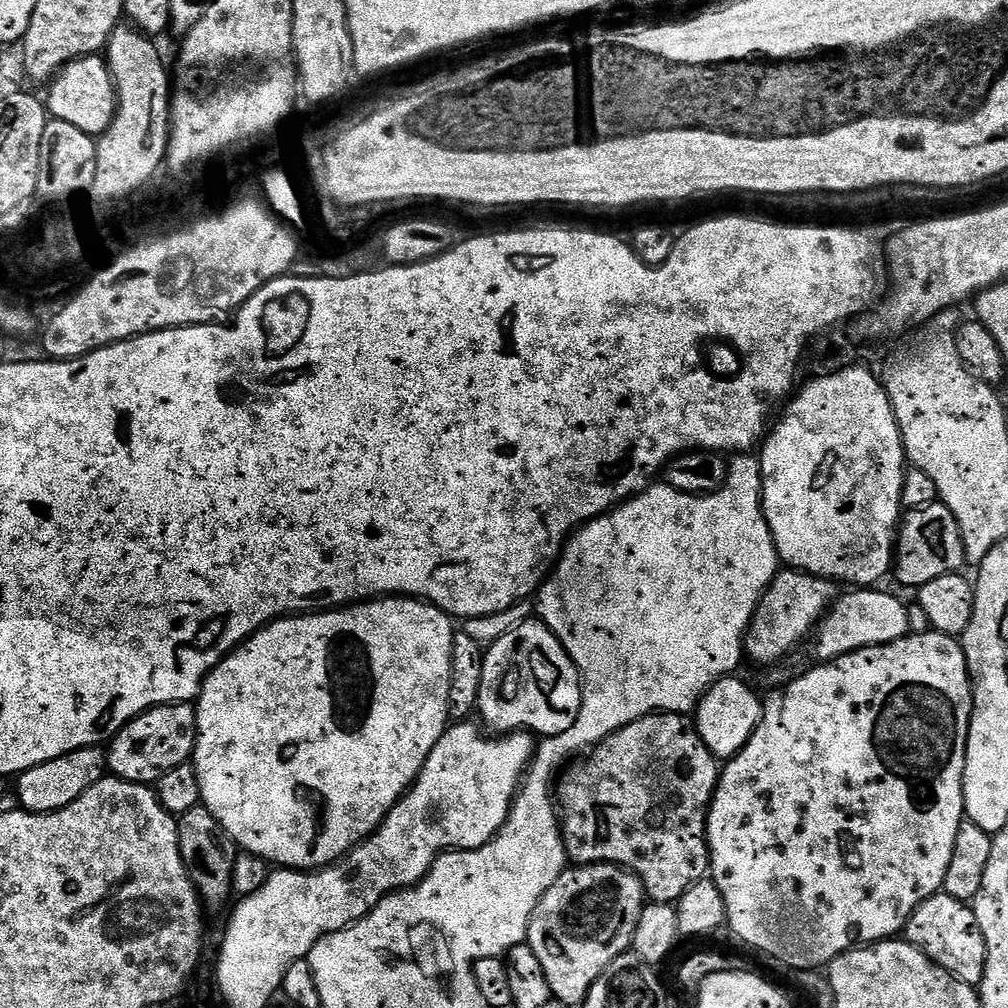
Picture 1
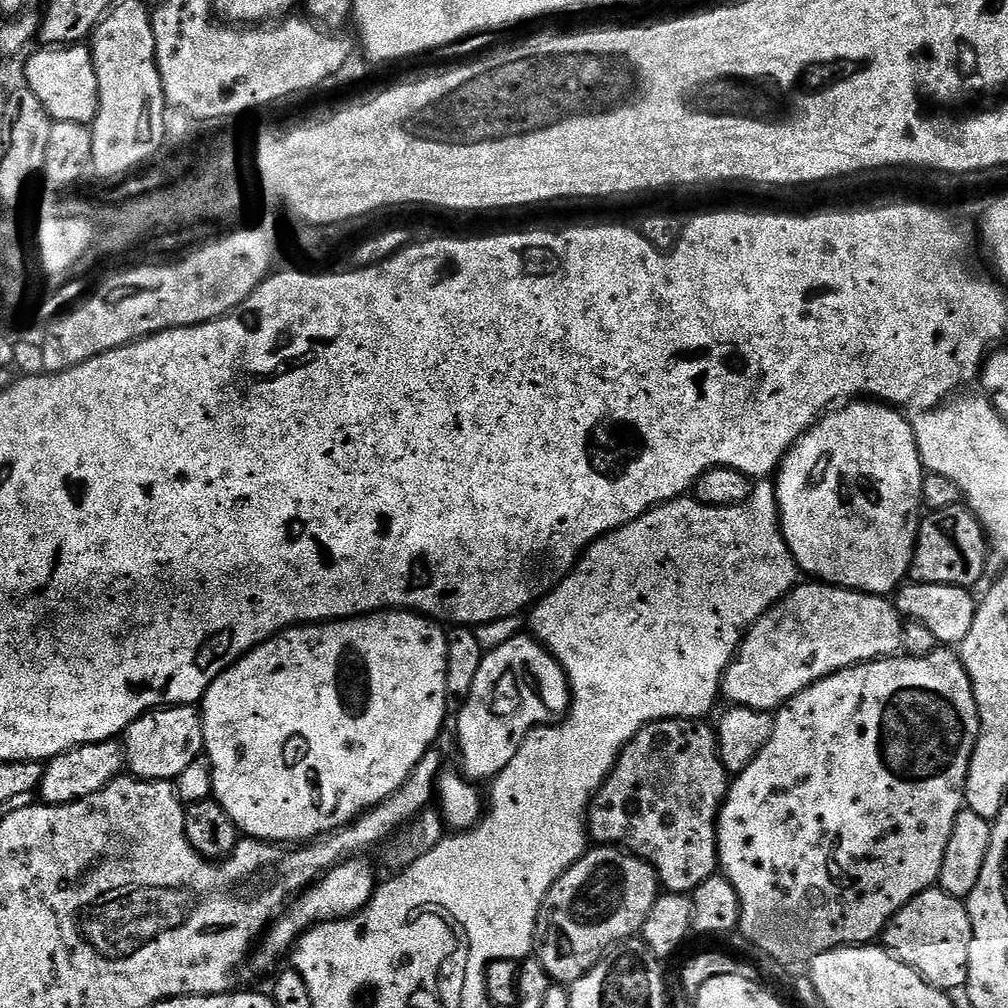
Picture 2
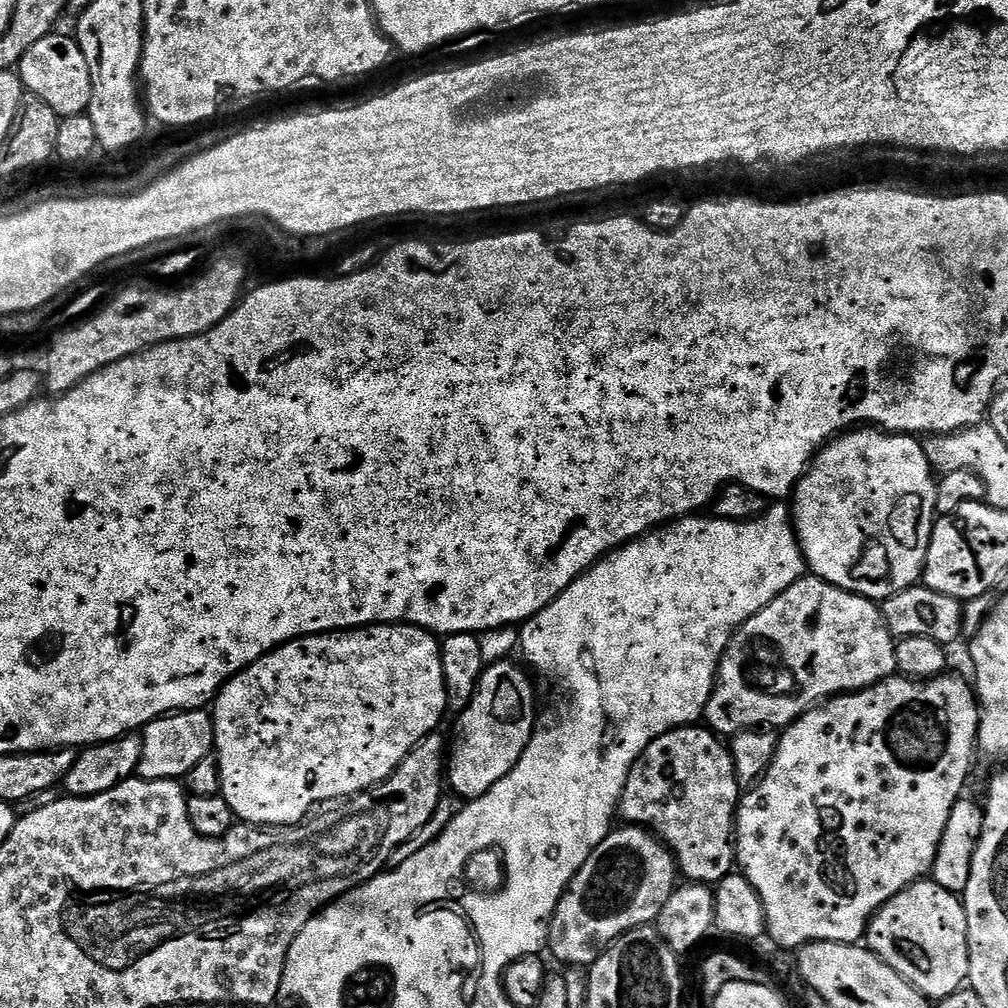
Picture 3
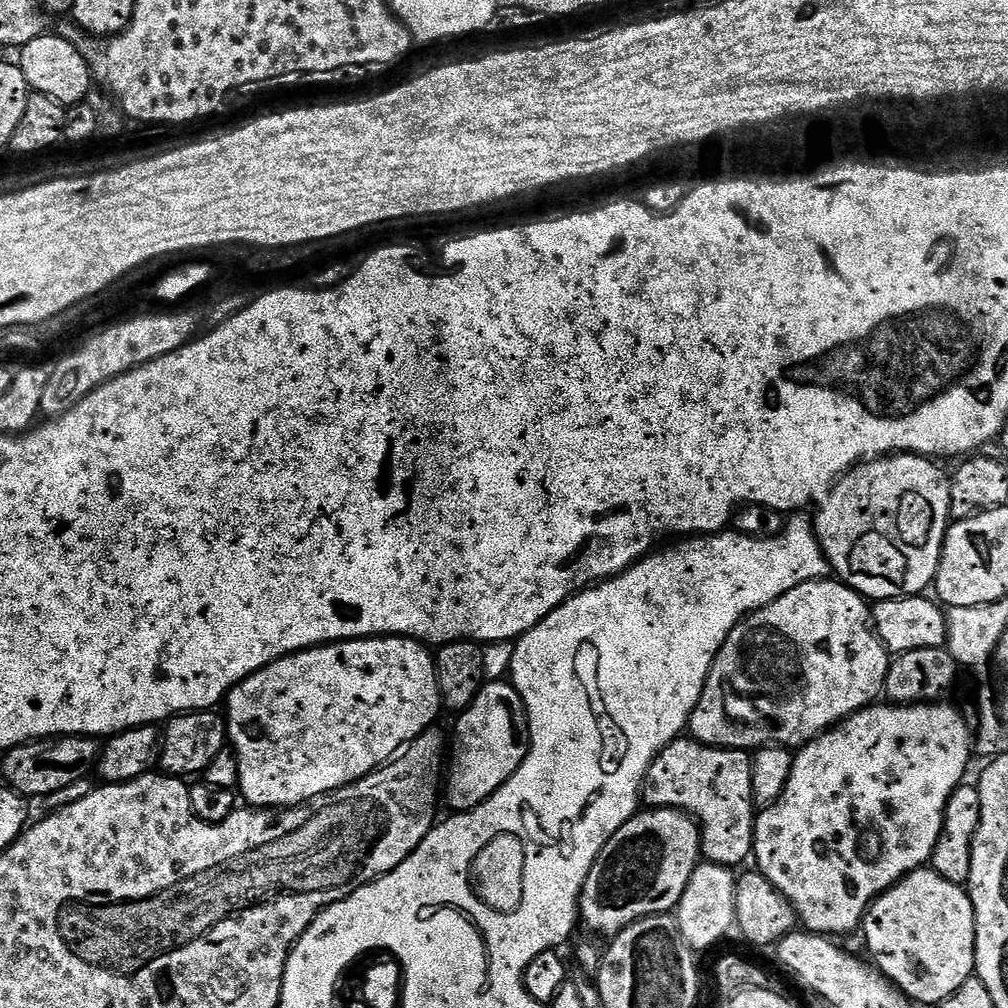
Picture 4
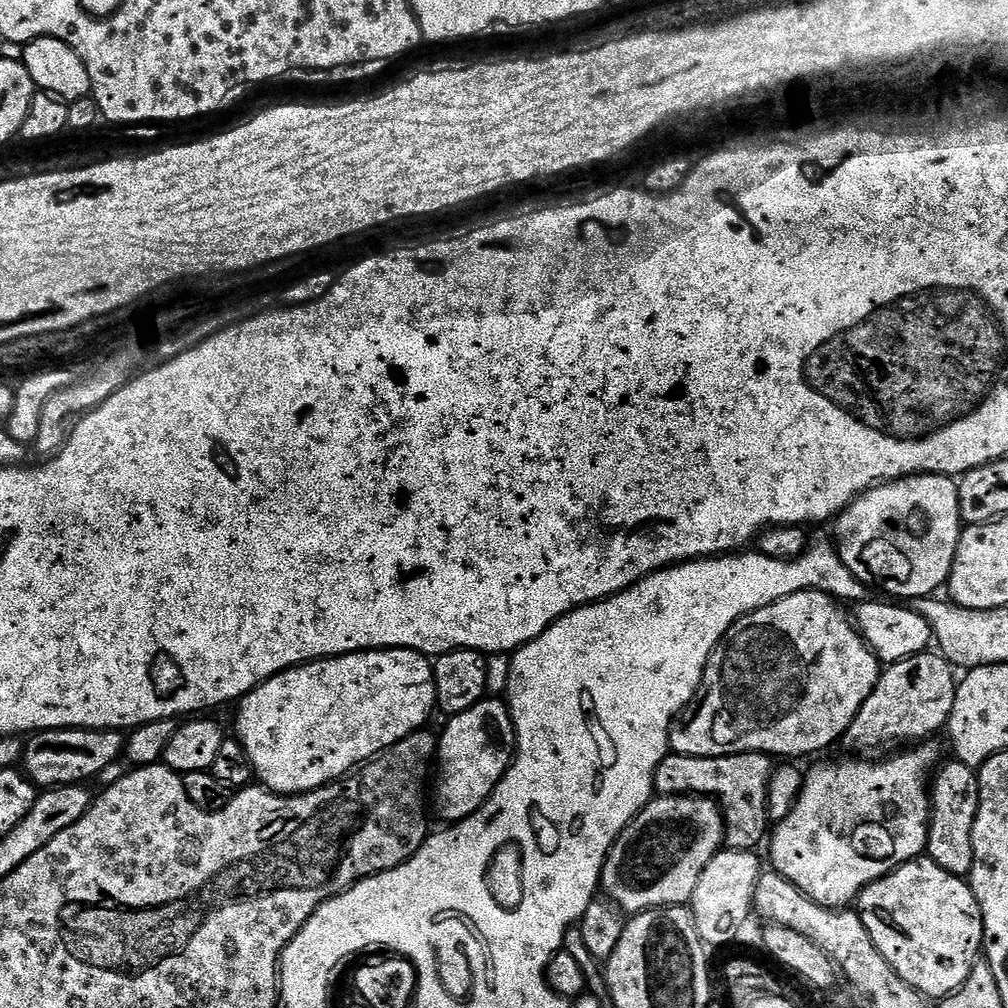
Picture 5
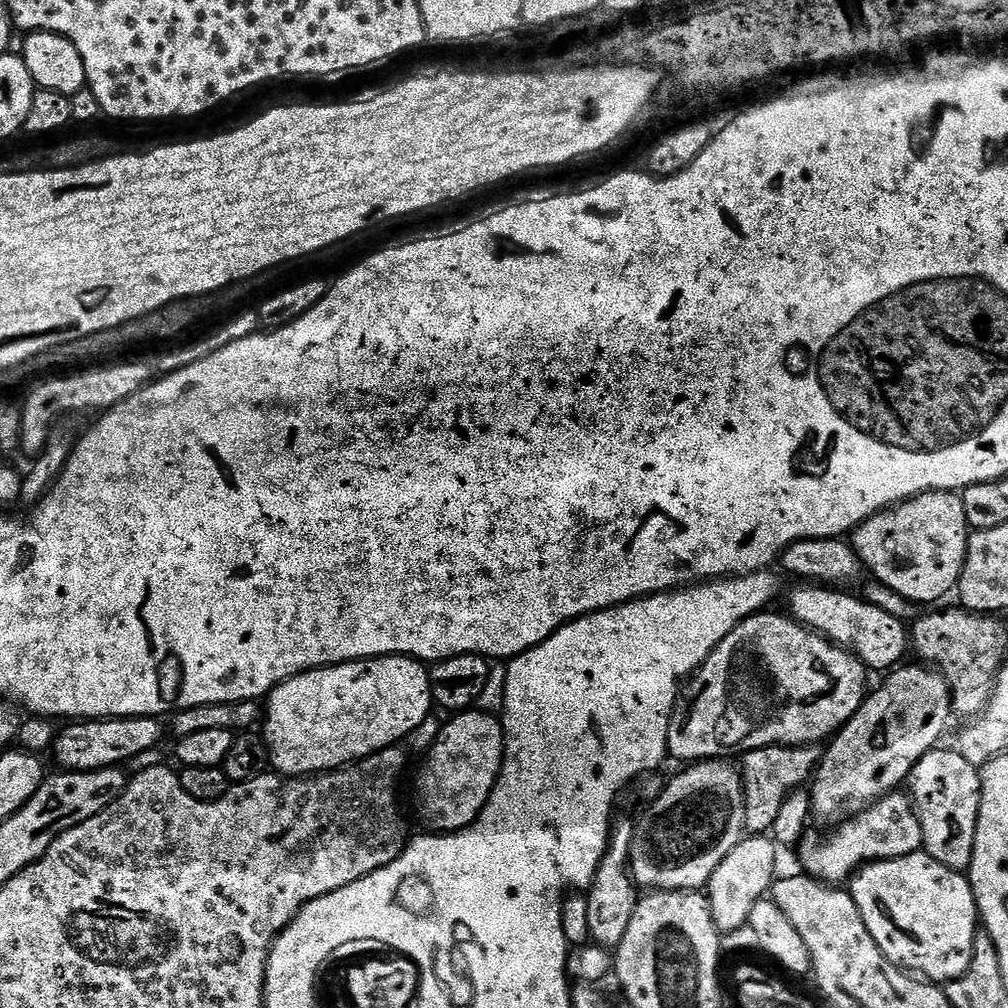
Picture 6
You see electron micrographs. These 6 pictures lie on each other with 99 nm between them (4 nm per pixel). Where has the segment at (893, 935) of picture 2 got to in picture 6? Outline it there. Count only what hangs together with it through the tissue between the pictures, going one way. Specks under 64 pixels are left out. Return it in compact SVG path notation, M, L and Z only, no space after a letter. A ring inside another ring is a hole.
M921 850L893 860L865 864L851 877L850 891L862 914L862 922L866 922L866 930L870 930L874 942L891 964L940 986L946 986L968 972L978 935L978 913L972 881L965 873L942 866L942 862Z

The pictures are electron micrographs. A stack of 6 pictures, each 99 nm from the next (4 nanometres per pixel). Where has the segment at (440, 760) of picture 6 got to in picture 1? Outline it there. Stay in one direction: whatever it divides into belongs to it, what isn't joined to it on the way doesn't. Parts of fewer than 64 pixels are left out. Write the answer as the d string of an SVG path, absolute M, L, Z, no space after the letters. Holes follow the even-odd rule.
M539 618L522 622L522 626L514 626L510 634L498 638L498 642L494 642L484 653L482 686L478 690L476 706L483 727L493 728L493 730L488 729L493 733L507 734L526 731L539 734L541 732L539 735L544 738L566 734L566 730L570 730L570 726L578 722L583 697L584 685L575 662L570 658L570 654L566 654L558 637Z

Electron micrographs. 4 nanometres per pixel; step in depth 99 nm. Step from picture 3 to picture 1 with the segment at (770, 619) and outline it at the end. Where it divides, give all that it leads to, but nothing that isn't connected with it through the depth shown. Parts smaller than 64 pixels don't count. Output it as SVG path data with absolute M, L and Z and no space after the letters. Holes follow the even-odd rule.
M848 590L825 611L814 632L817 661L833 660L854 650L889 644L909 635L908 604L888 592L876 591L880 590Z

